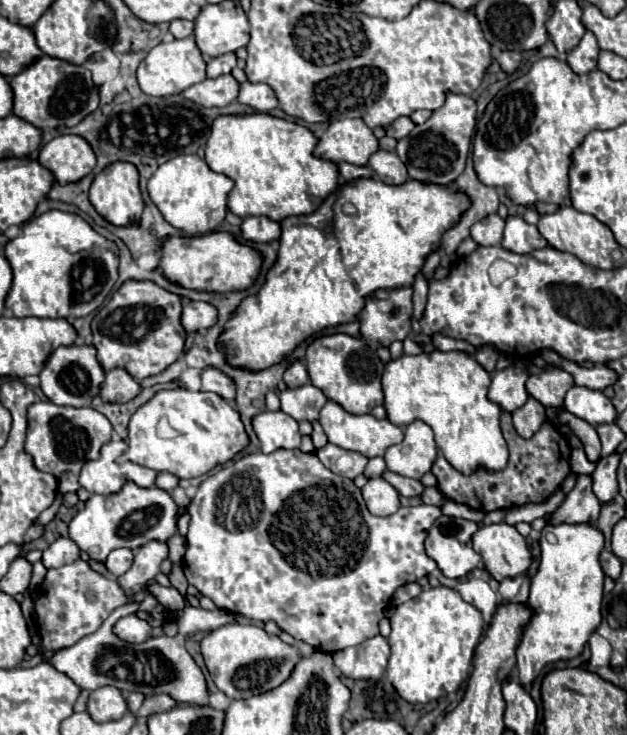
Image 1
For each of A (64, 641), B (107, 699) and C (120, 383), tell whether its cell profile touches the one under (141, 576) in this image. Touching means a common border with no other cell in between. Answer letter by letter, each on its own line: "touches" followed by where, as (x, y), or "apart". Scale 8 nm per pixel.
A: touches (122, 589)
B: apart
C: apart

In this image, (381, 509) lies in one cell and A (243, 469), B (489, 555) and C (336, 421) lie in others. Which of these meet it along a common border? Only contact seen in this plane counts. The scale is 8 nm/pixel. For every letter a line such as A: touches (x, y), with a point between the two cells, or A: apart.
A: touches (375, 514)
B: apart
C: apart

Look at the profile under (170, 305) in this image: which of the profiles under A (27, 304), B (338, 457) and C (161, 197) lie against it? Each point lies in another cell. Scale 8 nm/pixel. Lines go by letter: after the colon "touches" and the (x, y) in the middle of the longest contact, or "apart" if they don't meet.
A: touches (102, 304)
B: apart
C: apart

